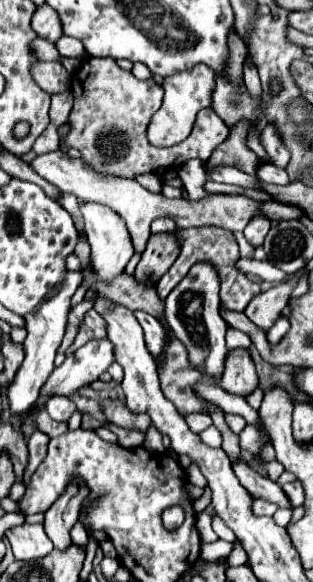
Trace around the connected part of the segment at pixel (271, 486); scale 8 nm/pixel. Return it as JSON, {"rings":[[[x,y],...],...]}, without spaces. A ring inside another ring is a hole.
{"rings":[[[241,456],[233,462],[233,472],[239,478],[241,486],[255,498],[265,498],[269,502],[279,504],[281,508],[289,508],[289,500],[285,498],[285,494],[281,492],[279,484],[275,484],[273,480],[269,480],[267,476],[257,474]]]}

